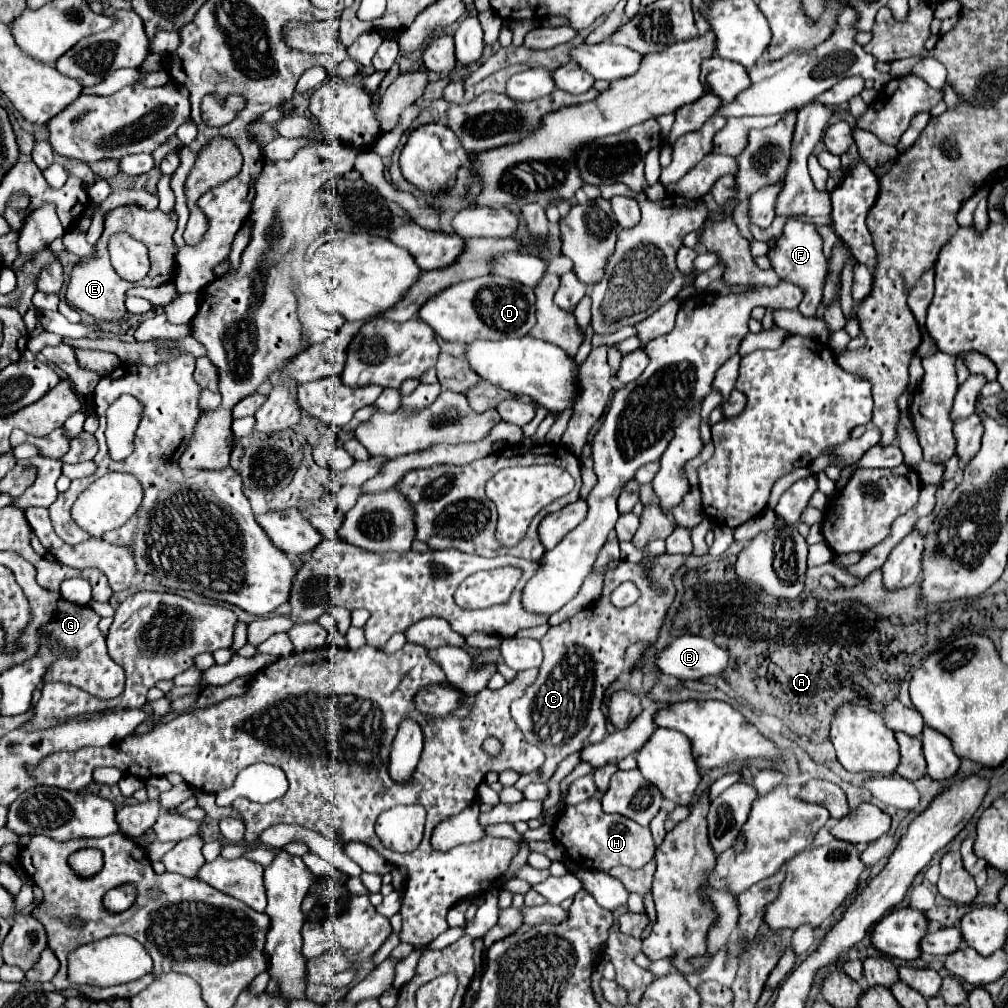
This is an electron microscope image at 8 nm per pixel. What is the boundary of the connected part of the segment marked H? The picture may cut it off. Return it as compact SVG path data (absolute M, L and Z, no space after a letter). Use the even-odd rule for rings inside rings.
M592 797L578 805L566 805L552 827L552 835L562 843L570 859L582 861L576 863L578 867L598 869L598 871L610 871L616 865L640 869L654 857L656 849L648 827L642 827L618 813L604 813L598 797Z

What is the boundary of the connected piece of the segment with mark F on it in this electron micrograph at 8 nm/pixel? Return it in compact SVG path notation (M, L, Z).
M788 219L784 225L782 237L776 239L776 245L768 253L772 269L778 273L778 277L782 277L786 281L786 273L788 273L788 281L806 281L804 283L804 299L798 307L798 311L804 317L814 317L820 303L822 303L822 297L824 297L826 257L822 253L822 245L824 245L824 241L822 241L818 227L814 223Z

